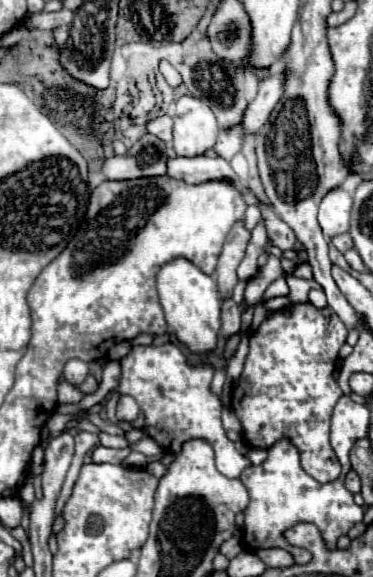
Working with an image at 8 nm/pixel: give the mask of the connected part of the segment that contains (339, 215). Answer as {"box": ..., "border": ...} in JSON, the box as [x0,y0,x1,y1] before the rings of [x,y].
{"box":[318,189,352,239],"border":[[[332,189],[320,203],[318,209],[318,225],[324,237],[332,239],[350,229],[350,211],[352,211],[352,195],[346,189]]]}

